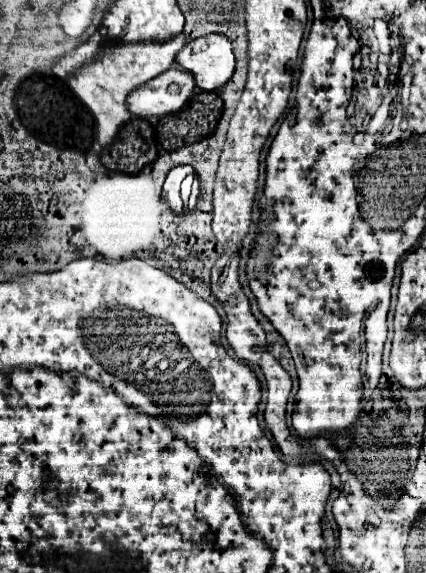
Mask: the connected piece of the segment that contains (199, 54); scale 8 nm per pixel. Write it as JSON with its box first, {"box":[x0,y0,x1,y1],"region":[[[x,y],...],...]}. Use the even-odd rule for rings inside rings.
{"box":[176,33,236,91],"region":[[[210,33],[186,43],[176,61],[178,67],[194,75],[196,85],[204,91],[224,87],[236,69],[232,41],[220,33]]]}

